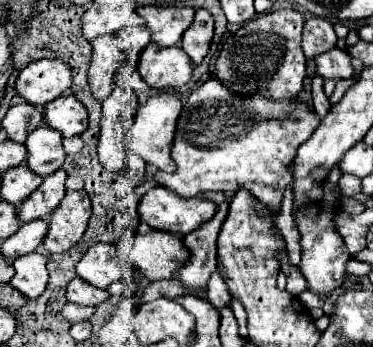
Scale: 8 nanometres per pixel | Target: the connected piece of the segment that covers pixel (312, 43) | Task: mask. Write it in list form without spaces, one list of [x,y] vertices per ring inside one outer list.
[[[318,16],[310,17],[304,23],[304,55],[308,61],[314,61],[320,53],[326,53],[336,47],[337,35],[334,35],[333,24],[328,19]]]

